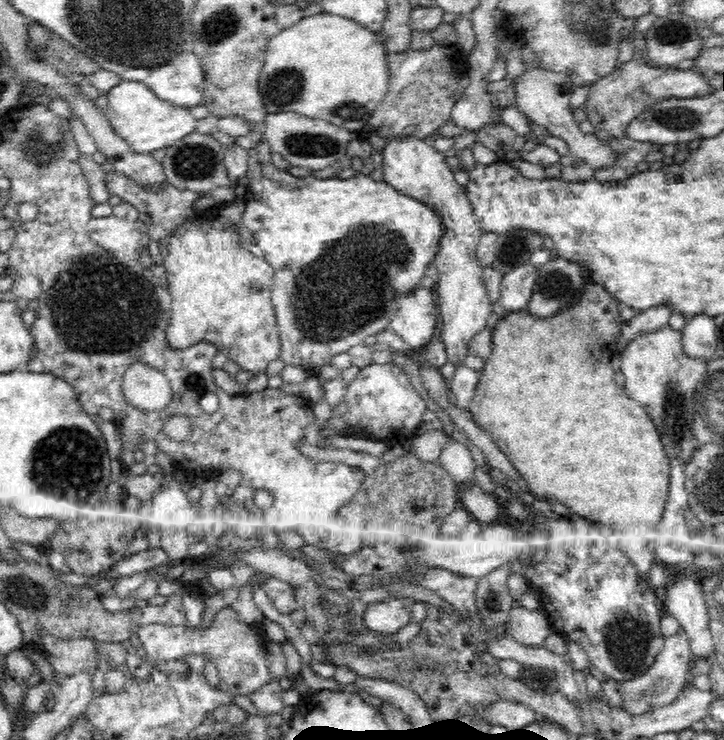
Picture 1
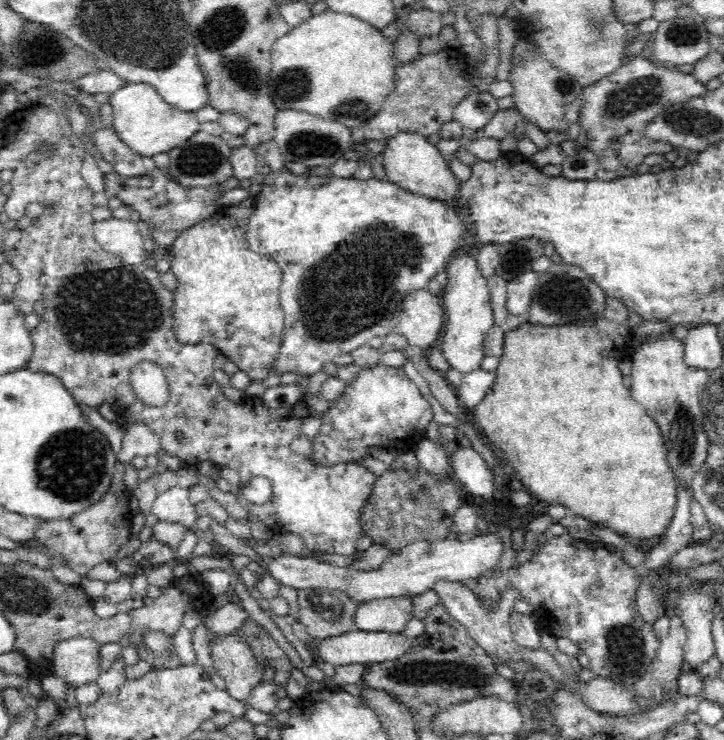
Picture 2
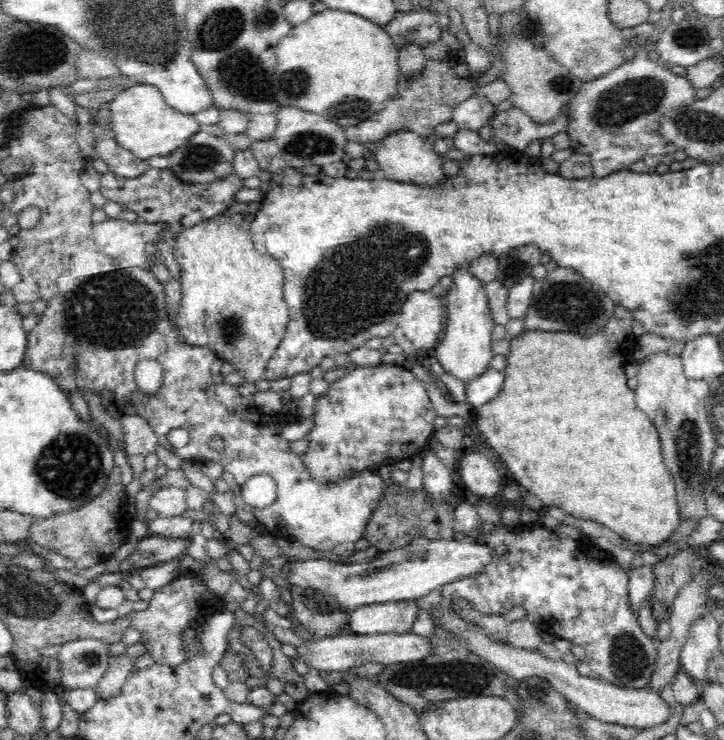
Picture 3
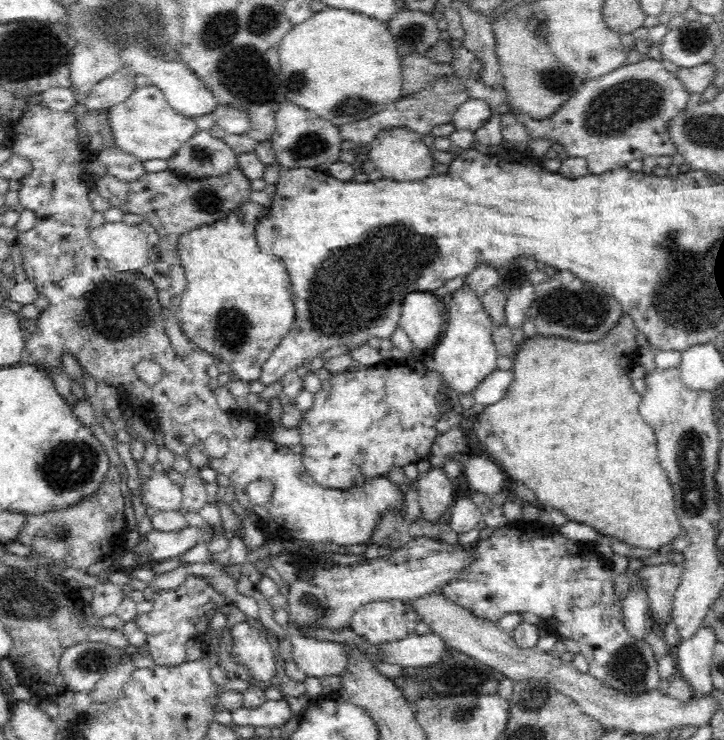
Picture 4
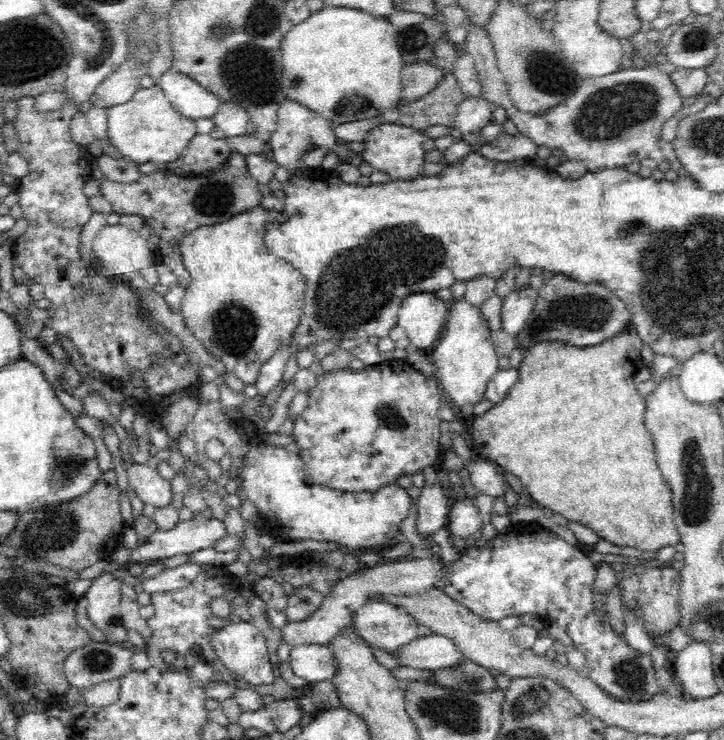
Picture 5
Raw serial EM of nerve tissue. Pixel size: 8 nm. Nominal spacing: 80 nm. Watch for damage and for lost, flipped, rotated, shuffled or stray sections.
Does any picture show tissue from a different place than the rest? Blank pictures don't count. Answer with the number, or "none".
none

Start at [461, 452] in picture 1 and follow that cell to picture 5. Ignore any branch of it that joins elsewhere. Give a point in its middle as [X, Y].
[486, 477]

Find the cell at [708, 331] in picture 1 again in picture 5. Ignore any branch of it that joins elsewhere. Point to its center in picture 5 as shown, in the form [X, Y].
[704, 380]

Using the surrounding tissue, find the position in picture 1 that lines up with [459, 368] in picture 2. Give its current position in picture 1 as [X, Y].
[454, 368]

